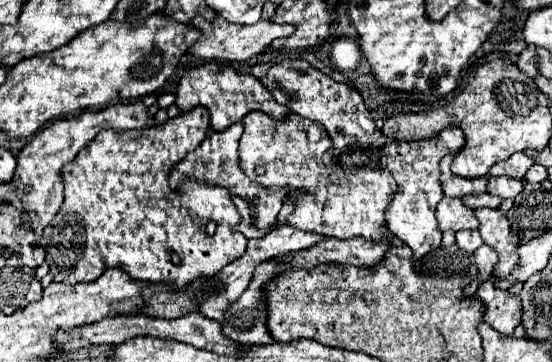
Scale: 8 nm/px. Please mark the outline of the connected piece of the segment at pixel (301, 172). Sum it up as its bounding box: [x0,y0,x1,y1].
[239,113,395,241]

